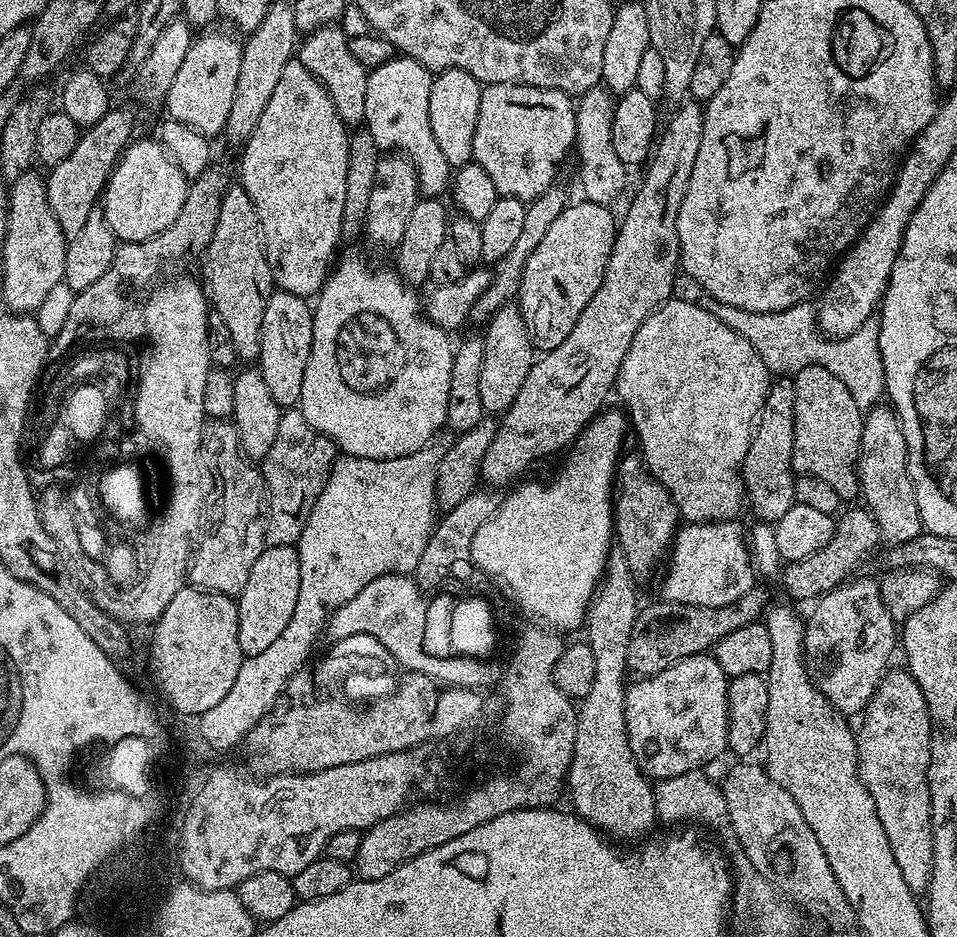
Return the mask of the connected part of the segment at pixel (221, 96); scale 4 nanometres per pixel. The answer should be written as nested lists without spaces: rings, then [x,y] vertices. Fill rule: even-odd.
[[[216,30],[205,31],[193,39],[178,74],[174,74],[174,82],[170,82],[163,107],[168,108],[167,115],[171,119],[184,122],[203,136],[216,138],[223,133],[226,118],[230,118],[234,86],[238,86],[238,70],[242,66],[242,44],[224,32],[212,31]]]

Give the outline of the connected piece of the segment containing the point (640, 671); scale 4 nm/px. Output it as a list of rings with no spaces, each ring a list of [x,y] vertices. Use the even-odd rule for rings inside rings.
[[[754,586],[742,594],[742,598],[734,598],[726,606],[690,606],[689,604],[673,604],[659,602],[641,607],[634,622],[634,634],[630,638],[628,651],[628,672],[637,677],[653,676],[678,662],[682,658],[690,658],[715,649],[716,643],[726,634],[734,634],[734,630],[742,630],[742,626],[757,623],[765,615],[769,607],[768,592],[761,586]]]

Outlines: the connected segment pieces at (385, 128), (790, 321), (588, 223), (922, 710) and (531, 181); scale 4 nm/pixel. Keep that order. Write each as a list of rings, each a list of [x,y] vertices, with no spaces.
[[[403,54],[393,57],[393,60],[385,59],[369,71],[366,78],[366,114],[363,127],[385,153],[408,157],[418,174],[421,197],[443,197],[449,191],[454,170],[446,162],[430,126],[433,73],[414,58]]]
[[[805,302],[777,312],[751,312],[738,310],[738,306],[713,303],[711,310],[718,322],[726,323],[730,330],[746,338],[754,350],[758,350],[758,358],[762,358],[769,373],[795,374],[806,366],[822,366],[822,370],[830,370],[830,374],[834,374],[834,378],[838,378],[842,386],[850,390],[850,398],[854,398],[860,409],[869,410],[879,405],[886,396],[882,354],[878,346],[879,315],[872,315],[862,322],[862,326],[858,326],[858,330],[854,330],[854,334],[838,340],[820,331],[816,308],[810,305]]]
[[[585,198],[580,202],[581,204],[569,203],[558,218],[554,219],[550,230],[543,235],[542,242],[539,242],[534,252],[530,254],[522,274],[518,295],[520,313],[526,322],[526,330],[532,339],[533,349],[541,353],[554,350],[554,346],[560,345],[570,335],[570,330],[574,330],[578,314],[586,310],[586,302],[590,302],[598,286],[602,286],[604,271],[616,241],[618,220],[617,217],[612,217],[613,209],[609,205],[595,204]]]
[[[907,670],[889,671],[876,687],[872,701],[862,713],[862,719],[864,725],[856,732],[860,781],[868,787],[874,798],[878,822],[882,822],[882,830],[886,830],[886,842],[890,842],[890,850],[894,850],[894,862],[898,862],[898,870],[902,870],[906,886],[910,886],[910,890],[917,894],[927,893],[932,877],[932,799],[928,785],[932,716],[928,712],[924,692],[912,673]]]
[[[486,84],[480,89],[472,159],[494,182],[497,196],[531,202],[557,183],[556,175],[576,142],[577,105],[567,92],[521,84]]]

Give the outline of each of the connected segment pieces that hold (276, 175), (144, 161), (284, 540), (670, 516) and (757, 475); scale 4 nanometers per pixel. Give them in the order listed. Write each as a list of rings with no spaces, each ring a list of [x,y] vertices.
[[[293,58],[286,66],[286,70],[282,70],[282,78],[278,78],[278,86],[274,86],[274,94],[270,94],[270,102],[266,102],[266,110],[262,110],[262,118],[258,118],[258,126],[254,126],[254,130],[248,135],[243,145],[244,153],[240,156],[239,183],[246,190],[246,194],[250,194],[250,202],[254,202],[258,210],[266,258],[272,271],[272,282],[279,291],[312,298],[323,288],[325,280],[330,275],[334,257],[337,255],[335,254],[336,243],[341,243],[342,240],[340,231],[346,206],[346,162],[348,161],[349,135],[349,129],[338,118],[338,110],[334,110],[334,102],[330,102],[328,91],[320,85],[318,78],[314,78],[314,74],[310,74],[310,70],[306,70],[306,66],[300,64],[299,59]]]
[[[133,139],[120,153],[120,159],[116,161],[112,173],[108,175],[108,183],[105,184],[102,193],[104,217],[110,230],[116,235],[117,241],[142,242],[162,234],[162,230],[170,227],[179,216],[185,215],[189,183],[190,181],[182,174],[182,170],[178,170],[175,162],[164,153],[164,147],[155,139]]]
[[[288,410],[281,415],[278,422],[278,435],[270,445],[270,454],[266,454],[266,458],[262,461],[264,481],[268,487],[268,529],[264,535],[265,545],[295,545],[306,526],[306,518],[310,518],[310,510],[314,510],[314,502],[318,502],[318,494],[322,494],[326,486],[332,462],[337,455],[338,449],[332,443],[332,439],[320,432],[315,432],[299,410]]]
[[[625,451],[621,455],[616,466],[615,483],[618,487],[614,492],[614,536],[619,543],[620,540],[624,543],[622,551],[632,577],[637,582],[644,582],[669,555],[672,541],[681,527],[682,517],[674,498],[670,498],[666,486],[662,486],[662,482],[658,482],[658,478],[654,478],[654,474],[648,471],[639,451]]]
[[[780,378],[769,387],[766,402],[756,421],[756,433],[752,435],[750,450],[744,459],[744,490],[747,503],[756,511],[760,522],[775,522],[796,503],[794,486],[797,473],[792,466],[794,454],[794,386],[792,380]]]

